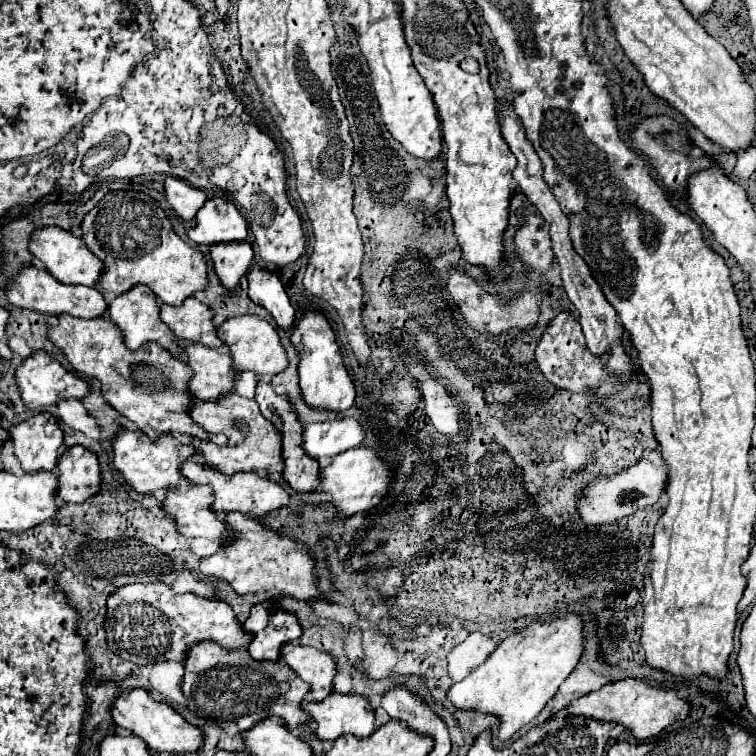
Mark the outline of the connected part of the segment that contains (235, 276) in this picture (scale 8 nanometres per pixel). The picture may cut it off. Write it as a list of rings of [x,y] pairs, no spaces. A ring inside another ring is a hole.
[[[224,241],[210,247],[210,257],[220,281],[226,287],[236,287],[252,267],[254,251],[248,241]]]

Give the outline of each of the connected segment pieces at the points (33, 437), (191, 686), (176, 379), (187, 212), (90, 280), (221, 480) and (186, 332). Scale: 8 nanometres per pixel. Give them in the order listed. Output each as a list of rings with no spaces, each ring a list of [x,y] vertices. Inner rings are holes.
[[[40,413],[10,429],[14,441],[14,455],[26,473],[52,471],[60,459],[64,433],[58,419],[50,413]]]
[[[202,641],[194,645],[186,657],[184,673],[184,697],[188,699],[188,709],[196,709],[200,717],[212,721],[212,725],[222,727],[228,733],[240,735],[246,733],[254,723],[262,721],[268,715],[284,719],[290,729],[296,729],[308,723],[308,715],[302,711],[304,693],[310,691],[310,685],[296,677],[296,673],[282,661],[256,661],[248,657],[248,649],[224,649],[218,643]],[[300,681],[300,685],[296,685]],[[212,687],[212,691],[210,691]],[[196,691],[196,699],[194,699]]]
[[[58,317],[58,325],[50,325],[50,341],[62,349],[70,365],[86,375],[88,379],[98,379],[102,383],[104,399],[124,417],[134,421],[150,439],[162,433],[180,433],[190,439],[212,441],[216,445],[226,445],[228,437],[212,435],[204,431],[190,417],[190,407],[194,403],[190,395],[188,381],[192,379],[192,369],[182,363],[176,355],[168,353],[156,343],[148,343],[136,351],[128,349],[122,331],[108,319],[78,319],[78,317]]]
[[[168,177],[164,183],[164,189],[166,189],[166,199],[172,205],[172,209],[186,221],[194,219],[196,211],[206,201],[206,193],[202,189],[196,189],[176,177]]]
[[[42,227],[36,229],[30,241],[30,253],[44,263],[44,267],[64,285],[86,285],[96,287],[100,281],[100,275],[104,271],[104,263],[90,253],[90,249],[84,245],[80,237],[76,237],[70,231],[64,231],[60,227]]]
[[[188,461],[188,465],[184,465],[184,477],[194,483],[194,485],[210,485],[214,489],[214,511],[218,513],[230,513],[230,511],[240,511],[240,513],[246,513],[246,515],[252,515],[256,519],[264,517],[266,513],[272,513],[272,511],[278,511],[280,507],[286,507],[288,501],[290,501],[290,495],[288,491],[278,485],[278,483],[272,483],[270,479],[266,477],[260,477],[256,473],[234,473],[234,475],[224,475],[204,463],[194,463],[194,461]]]
[[[188,297],[180,307],[162,305],[160,315],[178,339],[202,343],[212,349],[220,349],[224,345],[224,341],[216,335],[216,325],[212,321],[214,313],[196,297]]]

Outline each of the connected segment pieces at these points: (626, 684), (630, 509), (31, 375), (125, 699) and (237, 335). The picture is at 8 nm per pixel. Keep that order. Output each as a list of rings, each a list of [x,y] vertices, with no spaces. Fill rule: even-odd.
[[[624,679],[624,681],[614,681],[604,685],[598,691],[592,691],[576,701],[570,703],[568,711],[572,715],[584,715],[600,721],[612,721],[628,727],[632,735],[640,741],[652,739],[660,735],[664,729],[674,725],[676,721],[684,721],[690,713],[690,703],[684,697],[678,697],[676,689],[662,689],[662,687],[652,687],[646,681],[640,679]]]
[[[642,459],[640,463],[622,471],[620,475],[594,479],[590,483],[590,487],[584,491],[584,497],[580,499],[580,515],[590,525],[616,523],[618,519],[634,513],[636,509],[656,503],[662,497],[662,493],[666,491],[666,481],[668,481],[666,465],[652,465],[650,461]]]
[[[36,351],[32,357],[24,359],[24,363],[18,367],[16,371],[16,381],[22,393],[22,401],[26,407],[36,409],[42,405],[56,405],[58,399],[82,399],[86,397],[90,383],[78,375],[74,375],[72,371],[64,369],[64,365],[56,359],[52,359],[46,351]]]
[[[134,689],[130,693],[122,693],[112,707],[112,717],[118,727],[130,729],[134,735],[142,737],[150,749],[154,751],[164,751],[170,755],[186,755],[186,753],[196,753],[202,747],[204,733],[200,727],[194,727],[188,723],[178,711],[174,711],[168,703],[164,701],[154,701],[152,695],[146,689]]]
[[[242,315],[242,317],[228,319],[218,327],[218,335],[230,347],[232,359],[234,359],[234,365],[238,371],[252,371],[260,377],[268,377],[268,375],[274,377],[288,367],[286,349],[280,343],[278,331],[266,319],[262,319],[258,315]]]

